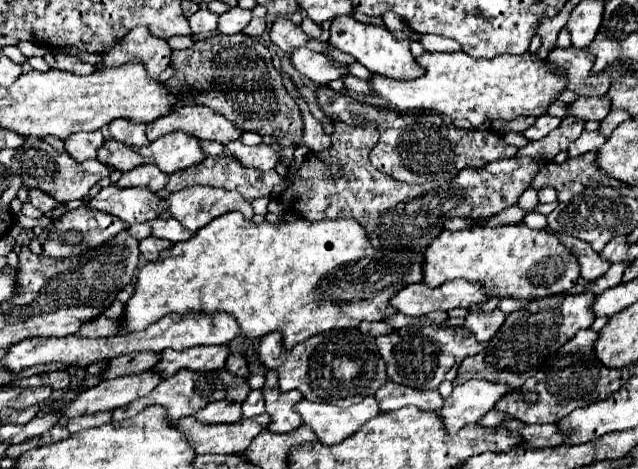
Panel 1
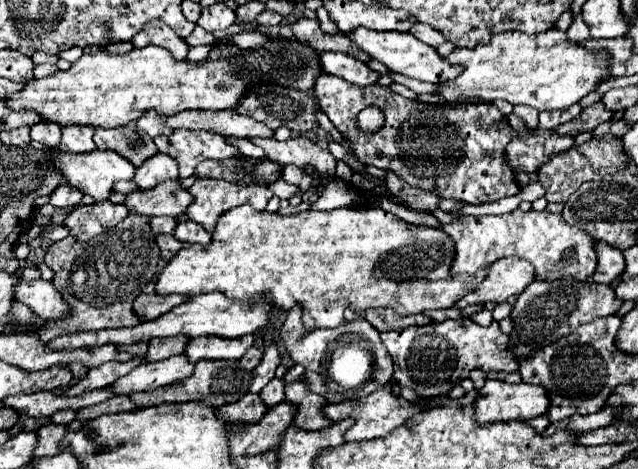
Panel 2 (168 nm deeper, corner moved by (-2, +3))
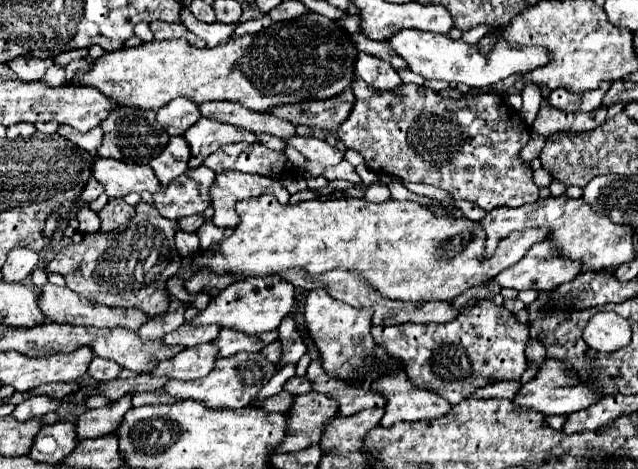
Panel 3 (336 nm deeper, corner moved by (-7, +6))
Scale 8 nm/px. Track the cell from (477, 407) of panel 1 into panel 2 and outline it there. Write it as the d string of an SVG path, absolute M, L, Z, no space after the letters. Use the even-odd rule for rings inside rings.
M490 379L480 389L474 407L476 407L476 419L482 425L496 423L496 421L516 421L516 419L528 421L532 417L546 415L550 409L550 399L548 399L548 391L542 385L530 385L524 381L522 383L506 383L506 381Z

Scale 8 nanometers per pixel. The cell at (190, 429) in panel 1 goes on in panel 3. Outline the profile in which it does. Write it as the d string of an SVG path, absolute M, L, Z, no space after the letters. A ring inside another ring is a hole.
M319 392L295 396L295 402L287 412L287 434L275 452L297 452L315 446L321 438L323 424L333 416L337 416L333 398Z

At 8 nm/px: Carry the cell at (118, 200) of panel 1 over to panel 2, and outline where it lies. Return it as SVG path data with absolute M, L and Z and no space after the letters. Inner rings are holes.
M164 181L162 185L156 185L154 189L146 191L134 191L126 195L126 207L134 209L136 213L142 215L168 215L168 217L178 217L184 215L192 197L188 189L180 185L180 181Z

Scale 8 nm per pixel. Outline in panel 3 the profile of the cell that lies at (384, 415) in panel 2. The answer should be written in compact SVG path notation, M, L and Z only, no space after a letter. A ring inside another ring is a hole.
M399 370L399 374L381 376L373 380L371 390L377 394L383 394L383 398L387 400L385 416L379 422L385 428L393 426L395 422L417 422L417 420L441 418L451 408L451 404L441 396L413 386L407 380L403 370Z

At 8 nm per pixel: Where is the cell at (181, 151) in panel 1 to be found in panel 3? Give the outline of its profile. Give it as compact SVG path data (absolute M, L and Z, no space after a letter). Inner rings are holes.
M199 118L199 122L195 122L195 126L191 126L183 134L183 138L191 148L189 168L199 168L209 154L219 150L219 146L237 144L237 142L249 142L249 144L259 142L259 138L247 130L207 118Z

